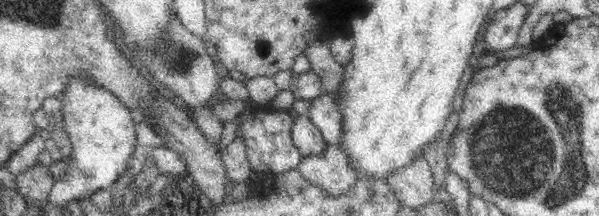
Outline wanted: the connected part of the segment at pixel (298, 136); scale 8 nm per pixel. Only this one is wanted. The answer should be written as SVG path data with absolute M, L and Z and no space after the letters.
M300 115L292 121L291 138L295 147L305 157L320 154L328 144L307 115Z

